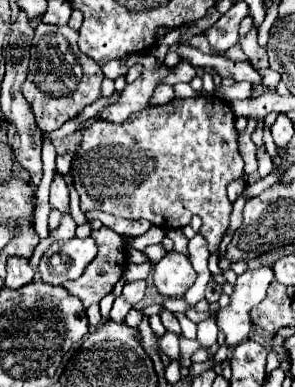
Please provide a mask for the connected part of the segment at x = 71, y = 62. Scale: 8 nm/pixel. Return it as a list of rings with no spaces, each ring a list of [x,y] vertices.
[[[40,24],[32,40],[32,58],[28,80],[24,82],[22,92],[26,100],[34,106],[36,122],[44,132],[60,128],[66,120],[74,118],[84,106],[96,102],[100,94],[100,84],[104,80],[102,68],[90,56],[78,48],[78,32],[70,26],[52,26]]]

